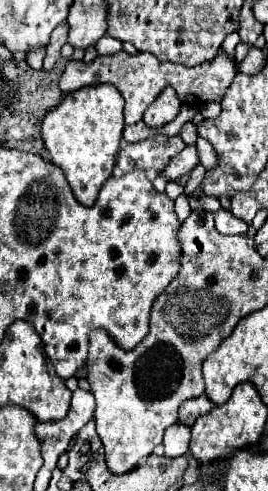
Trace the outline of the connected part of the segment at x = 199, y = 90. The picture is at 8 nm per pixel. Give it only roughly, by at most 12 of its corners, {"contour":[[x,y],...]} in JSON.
{"contour":[[223,48],[187,68],[149,52],[69,62],[59,88],[109,82],[137,124],[167,86],[183,104],[221,102],[237,74]]}

